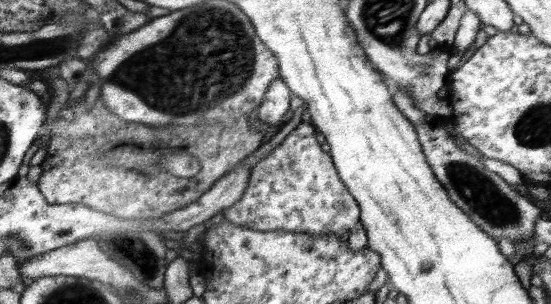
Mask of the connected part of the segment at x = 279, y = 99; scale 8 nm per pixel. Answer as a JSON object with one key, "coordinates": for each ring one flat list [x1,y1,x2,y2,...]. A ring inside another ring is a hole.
{"coordinates":[[277,77,269,86,261,107,258,107,257,116,262,123,267,122,269,128,279,129,283,123,285,112,290,109,291,90]]}

